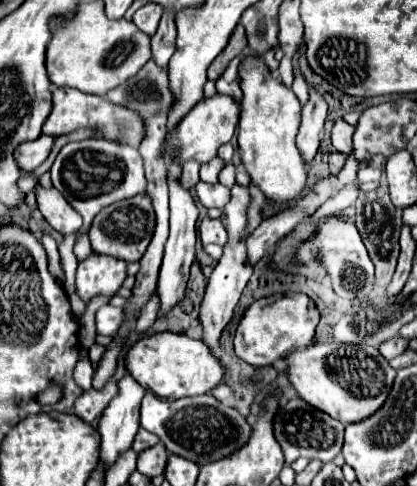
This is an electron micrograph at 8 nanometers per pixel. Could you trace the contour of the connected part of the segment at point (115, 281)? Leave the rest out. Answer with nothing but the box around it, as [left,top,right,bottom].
[76,255,126,301]

